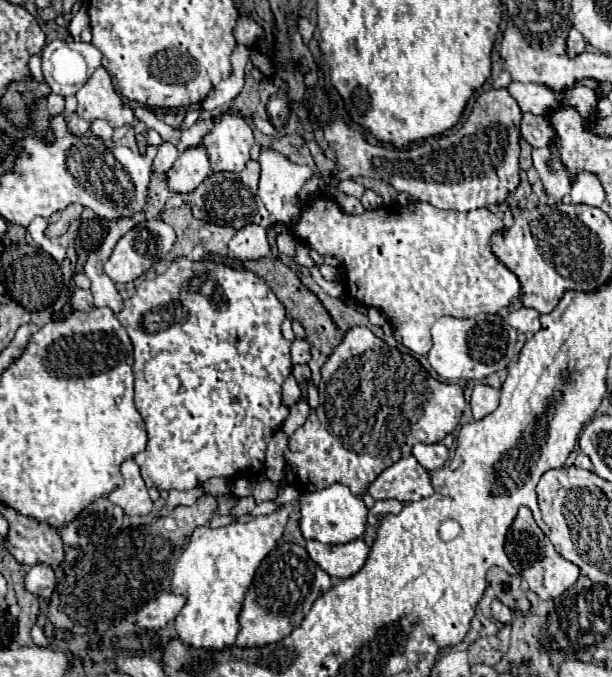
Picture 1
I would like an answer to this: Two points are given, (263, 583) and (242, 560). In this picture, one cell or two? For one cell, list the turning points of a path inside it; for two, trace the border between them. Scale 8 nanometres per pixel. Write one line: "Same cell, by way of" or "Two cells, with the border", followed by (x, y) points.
Two cells, with the border (235, 645), (239, 632), (238, 618), (242, 611), (246, 594), (256, 575), (256, 570), (264, 561), (264, 558), (279, 543)

